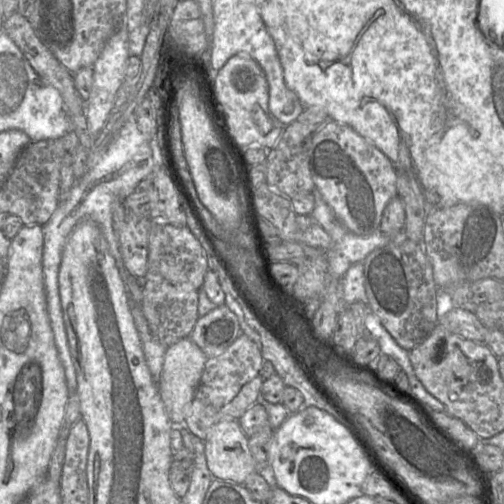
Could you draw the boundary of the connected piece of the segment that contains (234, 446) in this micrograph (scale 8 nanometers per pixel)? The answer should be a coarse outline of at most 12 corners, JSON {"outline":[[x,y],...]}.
{"outline":[[236,419],[211,427],[204,452],[214,479],[243,484],[258,471]]}

